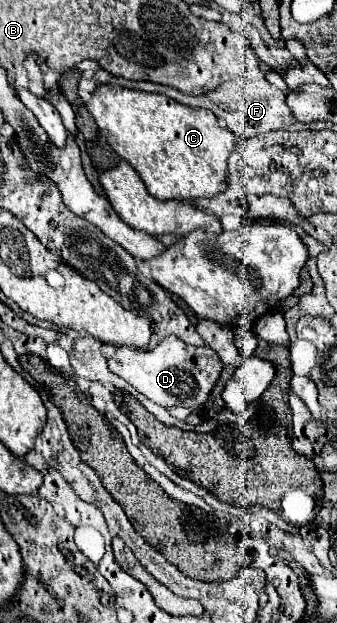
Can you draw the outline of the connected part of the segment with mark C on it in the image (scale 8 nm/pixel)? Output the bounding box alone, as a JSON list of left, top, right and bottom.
[86,84,238,200]

